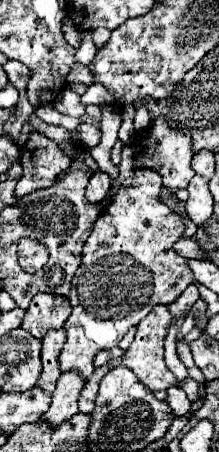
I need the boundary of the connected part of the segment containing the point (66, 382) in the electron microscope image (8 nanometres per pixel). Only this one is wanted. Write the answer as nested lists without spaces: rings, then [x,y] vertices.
[[[67,372],[67,374],[61,374],[61,378],[57,380],[57,388],[53,392],[53,400],[51,400],[51,406],[49,410],[41,416],[43,422],[47,422],[47,426],[51,430],[55,430],[61,422],[69,420],[71,416],[75,416],[79,410],[77,410],[77,398],[79,398],[79,392],[83,388],[83,380],[79,380],[75,376],[75,372]]]

